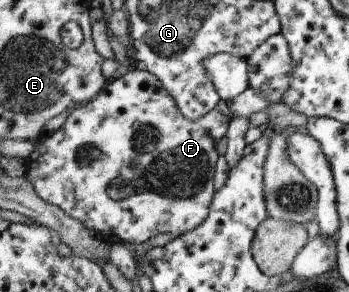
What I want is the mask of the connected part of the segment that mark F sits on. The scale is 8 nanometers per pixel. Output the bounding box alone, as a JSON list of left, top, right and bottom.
[27,66,230,245]

